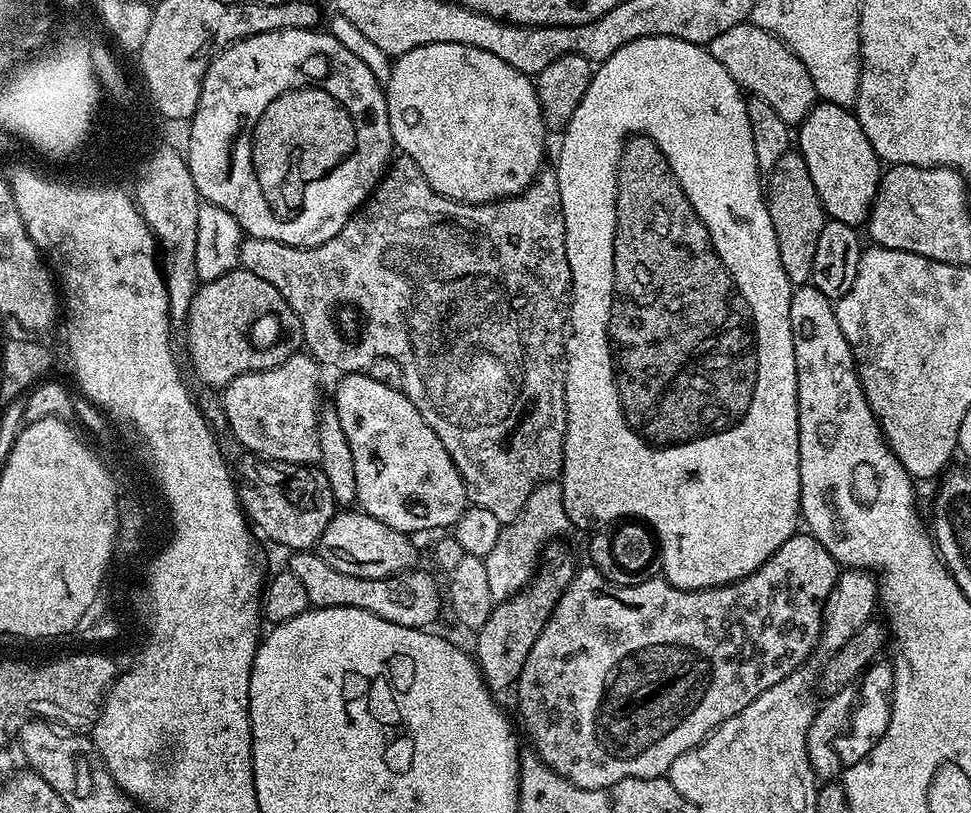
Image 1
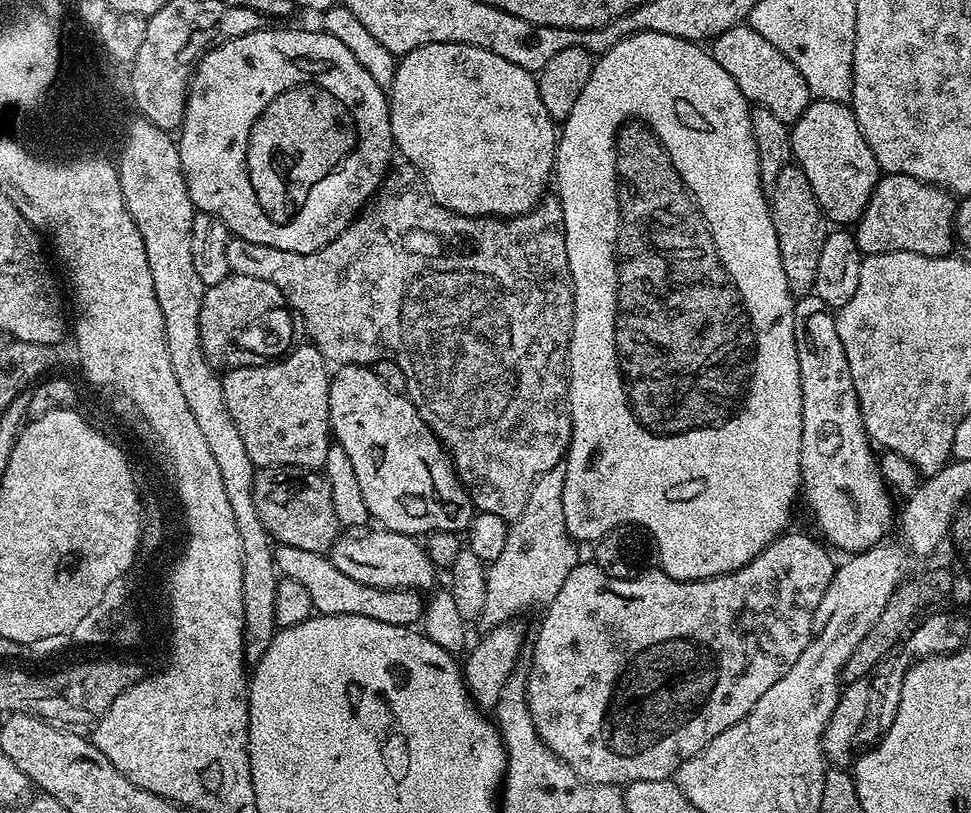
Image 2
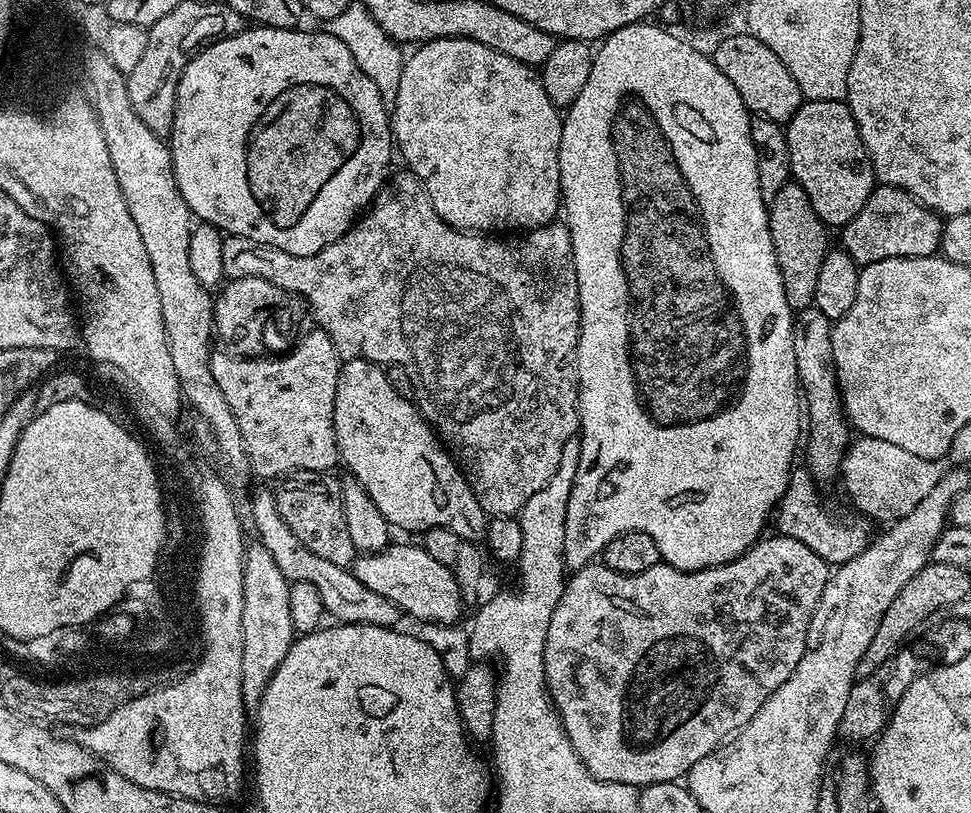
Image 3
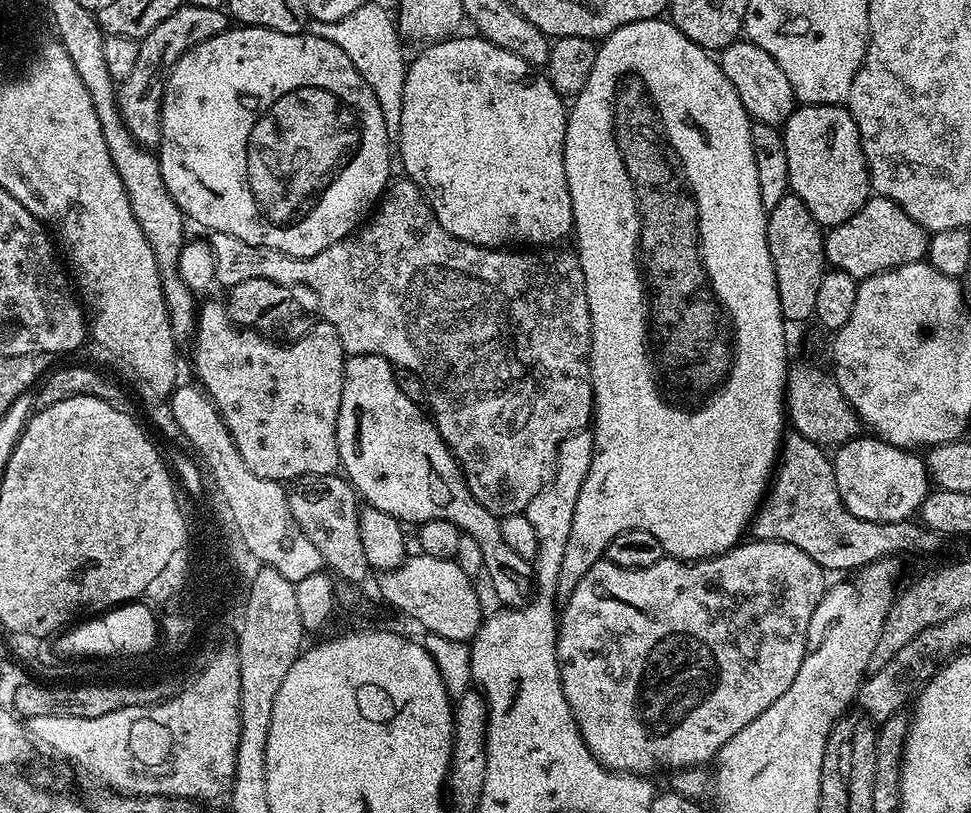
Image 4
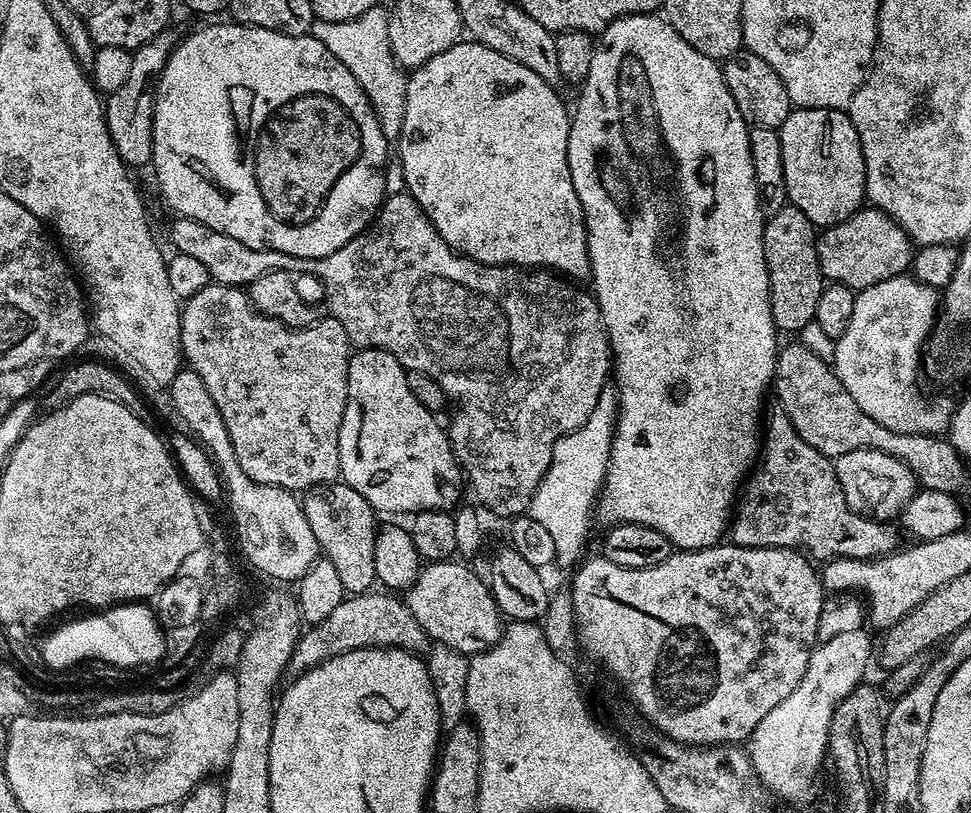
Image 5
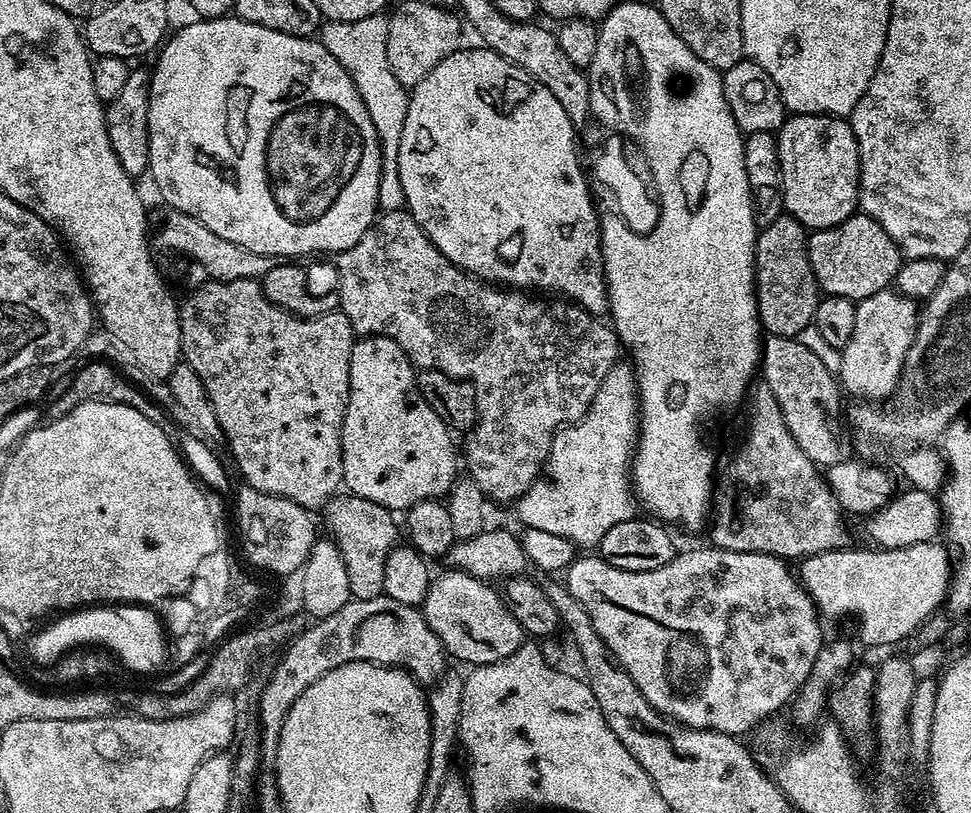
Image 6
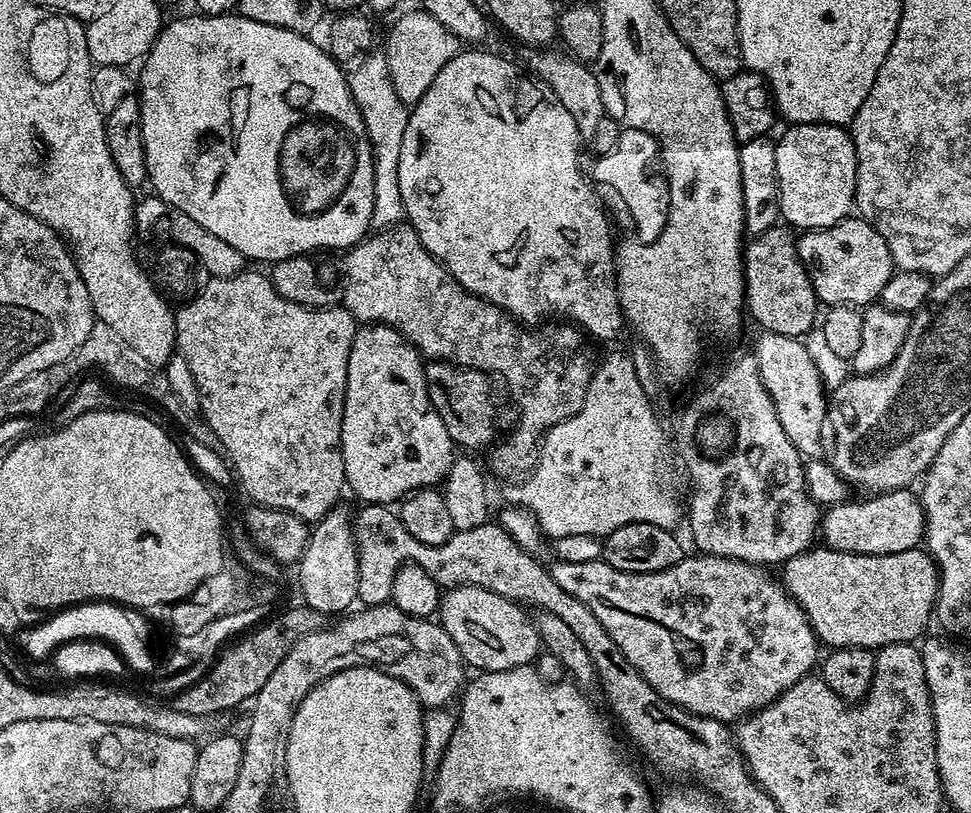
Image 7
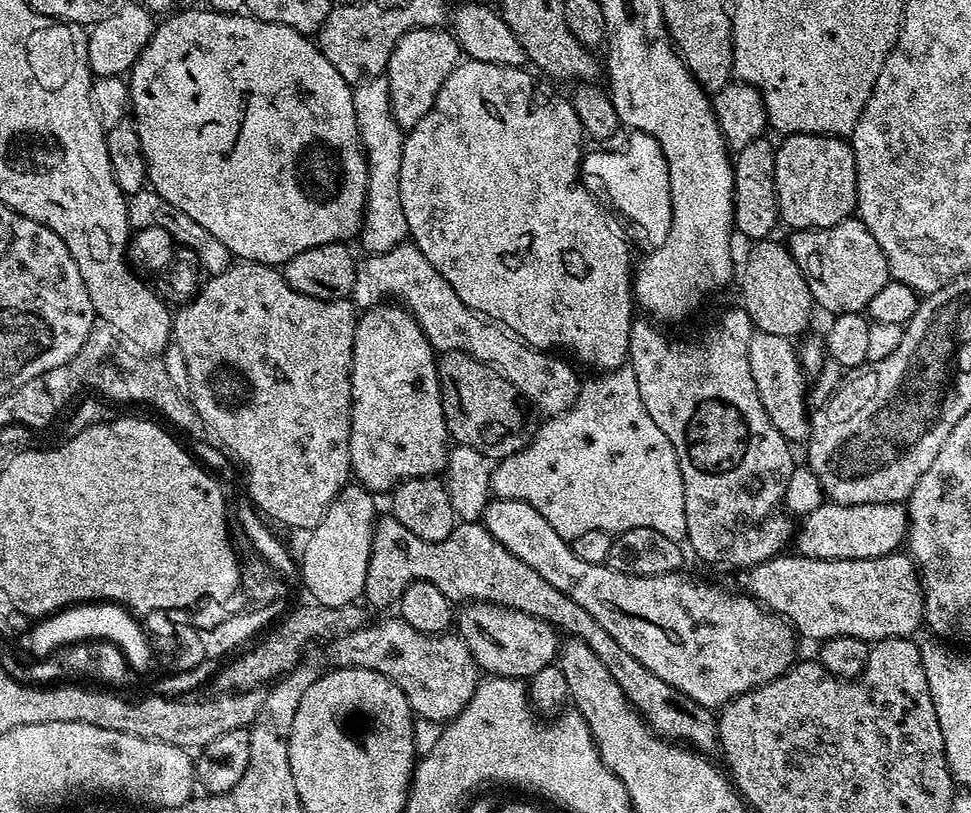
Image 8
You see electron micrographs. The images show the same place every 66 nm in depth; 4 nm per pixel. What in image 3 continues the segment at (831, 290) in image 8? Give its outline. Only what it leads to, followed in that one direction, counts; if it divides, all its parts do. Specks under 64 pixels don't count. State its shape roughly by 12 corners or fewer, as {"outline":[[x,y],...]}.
{"outline":[[880,184],[839,229],[858,266],[931,256],[941,217]]}

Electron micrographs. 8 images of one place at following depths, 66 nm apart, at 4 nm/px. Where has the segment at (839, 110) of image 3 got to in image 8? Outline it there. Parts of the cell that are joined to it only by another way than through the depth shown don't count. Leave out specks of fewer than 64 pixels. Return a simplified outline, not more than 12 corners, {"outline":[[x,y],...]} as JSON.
{"outline":[[839,136],[779,141],[780,220],[829,228],[856,212],[856,159]]}

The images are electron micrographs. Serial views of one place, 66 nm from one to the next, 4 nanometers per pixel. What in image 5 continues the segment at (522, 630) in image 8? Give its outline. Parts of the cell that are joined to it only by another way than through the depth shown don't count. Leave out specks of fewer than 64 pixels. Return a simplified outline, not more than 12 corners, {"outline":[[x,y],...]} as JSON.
{"outline":[[455,559],[406,592],[429,641],[471,658],[505,621],[492,590]]}

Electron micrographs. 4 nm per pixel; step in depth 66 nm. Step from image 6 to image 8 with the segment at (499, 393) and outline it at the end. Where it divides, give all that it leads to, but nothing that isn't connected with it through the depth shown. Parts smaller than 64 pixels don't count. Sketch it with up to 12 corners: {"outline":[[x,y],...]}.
{"outline":[[415,244],[357,263],[350,297],[395,298],[437,353],[492,365],[548,416],[582,383],[466,306]]}

